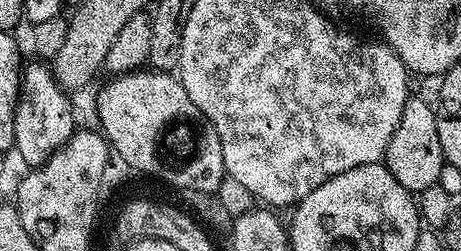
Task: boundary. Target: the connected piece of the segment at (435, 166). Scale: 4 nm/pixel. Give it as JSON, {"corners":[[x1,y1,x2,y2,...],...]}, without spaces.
{"corners":[[408,96,405,111,401,111,401,123,397,123,397,131,393,131,393,139,389,139,389,147,385,158,387,170,412,194,419,194,425,187,440,184,443,176,445,158,441,139,437,135,437,113,423,97]]}

